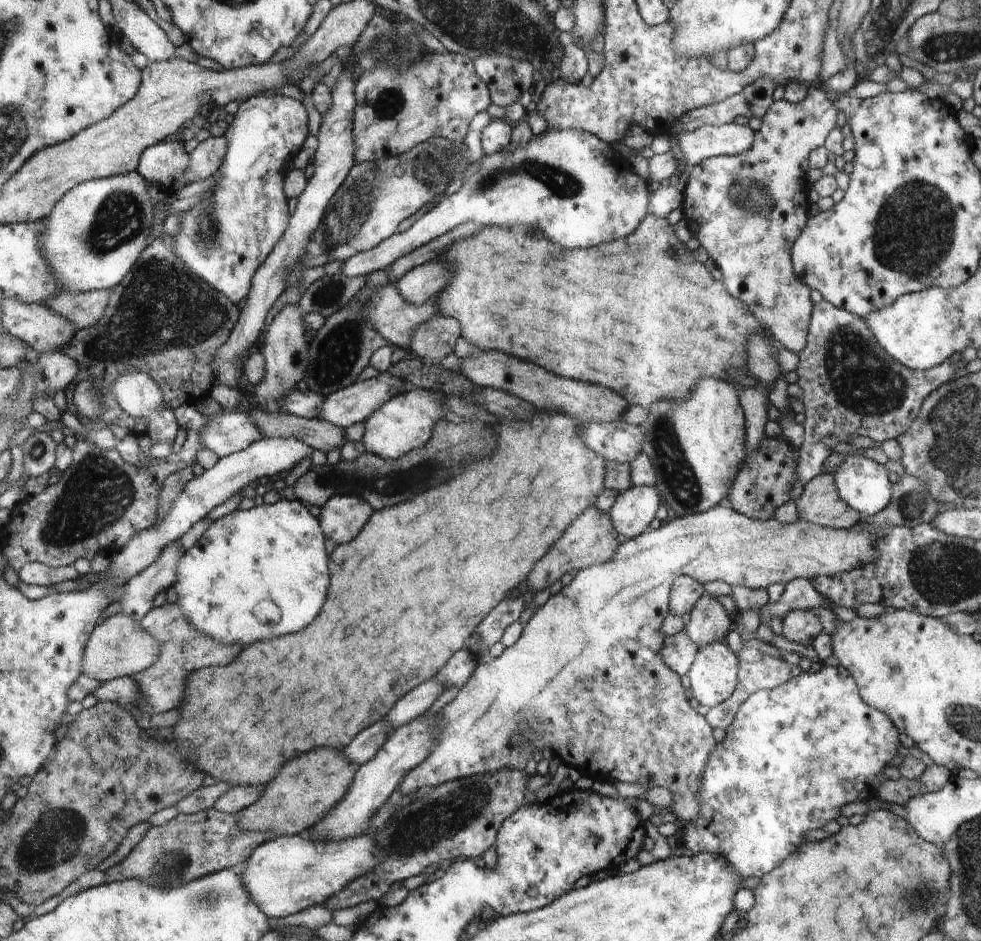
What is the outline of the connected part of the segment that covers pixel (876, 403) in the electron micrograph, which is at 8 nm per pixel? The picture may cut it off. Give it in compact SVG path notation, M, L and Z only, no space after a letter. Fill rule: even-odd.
M824 299L814 303L808 346L798 355L797 385L804 394L806 408L803 443L799 446L799 461L797 462L797 474L803 486L822 473L824 462L833 453L837 443L850 443L853 437L857 436L883 443L885 440L897 439L904 434L917 419L924 399L947 383L952 378L952 374L961 366L961 364L949 364L946 361L923 371L905 367L881 347L864 319L847 310L832 306Z

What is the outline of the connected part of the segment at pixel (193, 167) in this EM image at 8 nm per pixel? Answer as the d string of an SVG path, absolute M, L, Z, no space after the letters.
M224 135L209 137L207 140L198 143L198 146L190 153L191 164L185 173L187 182L196 179L204 180L216 174L222 166L226 151L227 140Z

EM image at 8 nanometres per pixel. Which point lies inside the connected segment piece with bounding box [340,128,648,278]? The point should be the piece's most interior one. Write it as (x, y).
(580, 192)

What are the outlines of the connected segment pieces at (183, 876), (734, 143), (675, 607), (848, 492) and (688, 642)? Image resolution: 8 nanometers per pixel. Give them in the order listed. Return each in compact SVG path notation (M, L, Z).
M214 807L189 815L181 812L166 824L152 825L122 862L105 870L105 882L136 879L169 890L189 880L244 864L256 848L274 838L278 836L272 831L241 829L238 816Z
M731 122L719 127L704 125L690 132L680 131L674 137L679 143L676 150L681 155L684 169L689 171L693 166L700 164L700 162L706 160L708 157L737 155L748 150L754 142L755 131L749 125L739 125Z
M688 575L677 576L669 599L670 612L678 616L692 612L702 594L702 584L696 579Z
M846 455L835 473L839 495L862 516L876 515L889 506L890 480L882 464L858 455Z
M682 629L675 635L667 636L662 649L663 659L674 672L687 674L696 660L699 646Z

